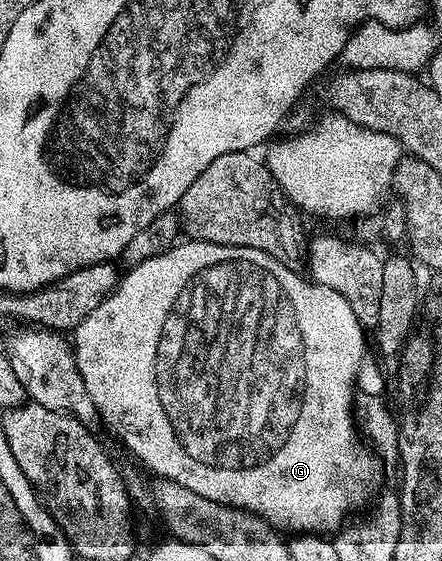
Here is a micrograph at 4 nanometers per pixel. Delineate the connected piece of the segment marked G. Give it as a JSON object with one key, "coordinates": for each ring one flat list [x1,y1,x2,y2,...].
{"coordinates":[[198,241,186,242,180,242,178,245,171,246,165,253,161,253,157,257,149,257,149,261,136,262,134,264,135,268,128,275,126,272,120,278,119,286,116,287,115,292,105,301,101,301,101,305,97,305,97,309,93,309,93,313,89,313,89,317,85,317,73,330,73,336,75,336,75,339,73,338,73,348,77,368,80,369,81,381,85,381,85,389,89,389,89,397,93,397,93,405,98,418,101,420,101,423,103,419,104,425,113,434,120,435,123,438,124,445,159,479,171,479,185,489,193,489,193,493,201,493,201,497,209,497,209,501,224,503,226,507,241,507,244,511,249,511,251,514,259,516,260,519,263,519,266,523,271,524,272,527,283,533,331,533,327,531,335,530,335,532,338,532,348,518,348,516,346,517,347,507,361,506,367,499,367,486,375,479,375,463,371,460,372,452,370,450,367,452,359,444,361,435,357,430,357,419,352,410,354,378,357,374,357,369,364,366,365,363,365,359,359,351,359,344,365,340,365,333,363,333,365,331,364,324,359,322,357,313,353,313,349,301,345,301,345,297,341,293,337,293,337,289,329,289,325,285,314,282,307,277,302,279,295,272,298,270,292,269,288,264,277,262,273,257,269,257,257,249,234,247,233,245,217,245,216,243,200,243]]}

